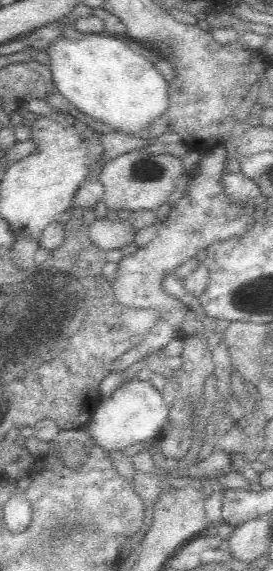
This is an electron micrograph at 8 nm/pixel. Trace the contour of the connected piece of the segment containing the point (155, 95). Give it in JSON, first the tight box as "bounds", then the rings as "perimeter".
{"bounds":[46,34,168,134],"perimeter":[[[87,34],[84,37],[80,35],[73,39],[60,36],[46,48],[46,54],[56,93],[69,100],[75,109],[92,116],[100,126],[110,124],[117,131],[136,134],[142,128],[150,126],[156,118],[160,118],[168,108],[168,81],[154,63],[148,61],[144,55],[134,52],[128,42],[122,39],[102,34]]]}

